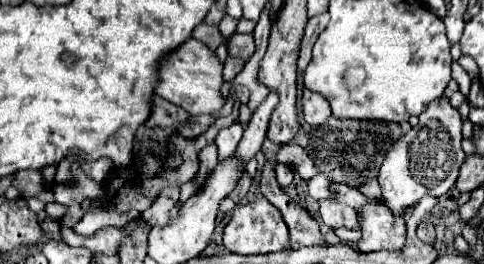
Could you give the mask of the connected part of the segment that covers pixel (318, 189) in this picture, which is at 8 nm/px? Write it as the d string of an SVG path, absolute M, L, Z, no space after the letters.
M318 174L308 182L308 192L316 202L322 202L322 200L336 202L336 190L332 190L332 184L334 180L330 180L324 174Z

